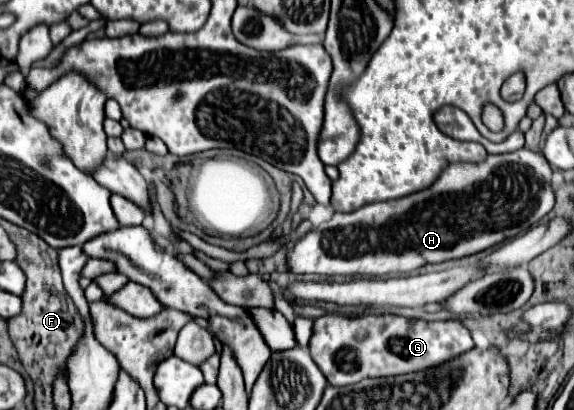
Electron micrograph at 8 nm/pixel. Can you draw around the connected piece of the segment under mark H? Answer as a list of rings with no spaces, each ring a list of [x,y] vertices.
[[[518,150],[510,156],[510,166],[508,166],[508,154],[498,154],[498,156],[488,156],[484,162],[480,164],[450,164],[440,178],[426,190],[410,194],[406,198],[398,198],[398,200],[388,200],[388,202],[376,202],[376,204],[366,204],[356,212],[334,212],[330,220],[322,222],[318,228],[314,228],[312,232],[308,232],[306,236],[302,236],[290,250],[286,256],[286,266],[288,272],[294,274],[318,274],[318,276],[386,276],[386,274],[406,274],[412,272],[424,264],[438,264],[438,262],[446,262],[446,260],[454,260],[454,258],[464,258],[470,254],[478,254],[486,248],[492,248],[508,238],[518,236],[520,232],[526,232],[528,228],[532,228],[536,222],[540,222],[552,208],[554,208],[554,188],[550,184],[552,180],[552,166],[548,164],[548,160],[544,158],[544,154],[532,152],[532,150]]]

